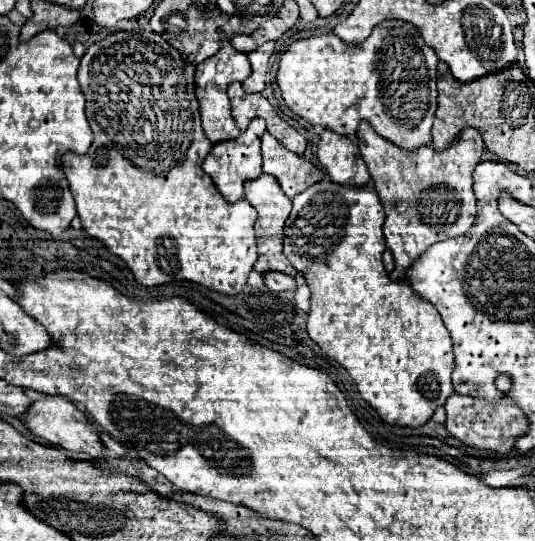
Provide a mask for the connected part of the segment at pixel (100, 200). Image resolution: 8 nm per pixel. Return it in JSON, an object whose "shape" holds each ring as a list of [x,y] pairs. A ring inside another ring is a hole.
{"shape":[[[117,32],[117,34],[111,34],[107,36],[105,40],[97,42],[97,44],[91,44],[85,52],[85,56],[81,58],[81,66],[79,66],[79,84],[83,88],[83,94],[87,98],[87,106],[85,106],[85,112],[87,112],[87,120],[91,124],[91,130],[93,130],[93,146],[87,154],[83,156],[75,156],[75,154],[67,154],[63,156],[63,172],[69,180],[69,186],[71,186],[71,194],[77,202],[77,210],[79,212],[79,218],[81,218],[81,224],[83,224],[83,230],[91,236],[91,238],[97,238],[105,244],[105,248],[119,256],[127,266],[129,270],[133,272],[137,284],[141,286],[161,286],[161,284],[171,284],[171,282],[181,282],[181,280],[189,280],[189,282],[195,282],[195,284],[201,284],[205,286],[207,290],[215,290],[215,292],[221,292],[221,294],[227,294],[227,296],[235,296],[239,294],[245,284],[247,284],[247,276],[249,272],[253,270],[253,264],[257,260],[257,246],[255,246],[255,232],[253,232],[253,224],[255,224],[255,210],[245,202],[241,200],[239,204],[227,204],[227,200],[223,200],[221,192],[217,190],[217,186],[213,184],[213,180],[203,172],[201,164],[205,160],[205,156],[211,152],[211,142],[207,140],[207,136],[203,134],[203,128],[201,128],[201,116],[199,116],[199,102],[195,100],[195,84],[193,84],[193,76],[195,76],[195,66],[185,62],[185,60],[177,60],[177,52],[163,40],[163,36],[155,36],[153,32]],[[133,64],[139,64],[143,66],[143,74],[141,76],[147,76],[147,82],[151,84],[153,80],[153,74],[159,74],[159,92],[155,92],[157,88],[155,86],[145,86],[145,88],[139,88],[141,90],[141,98],[131,94],[131,86],[133,86],[133,76],[139,76],[133,68]]]}

